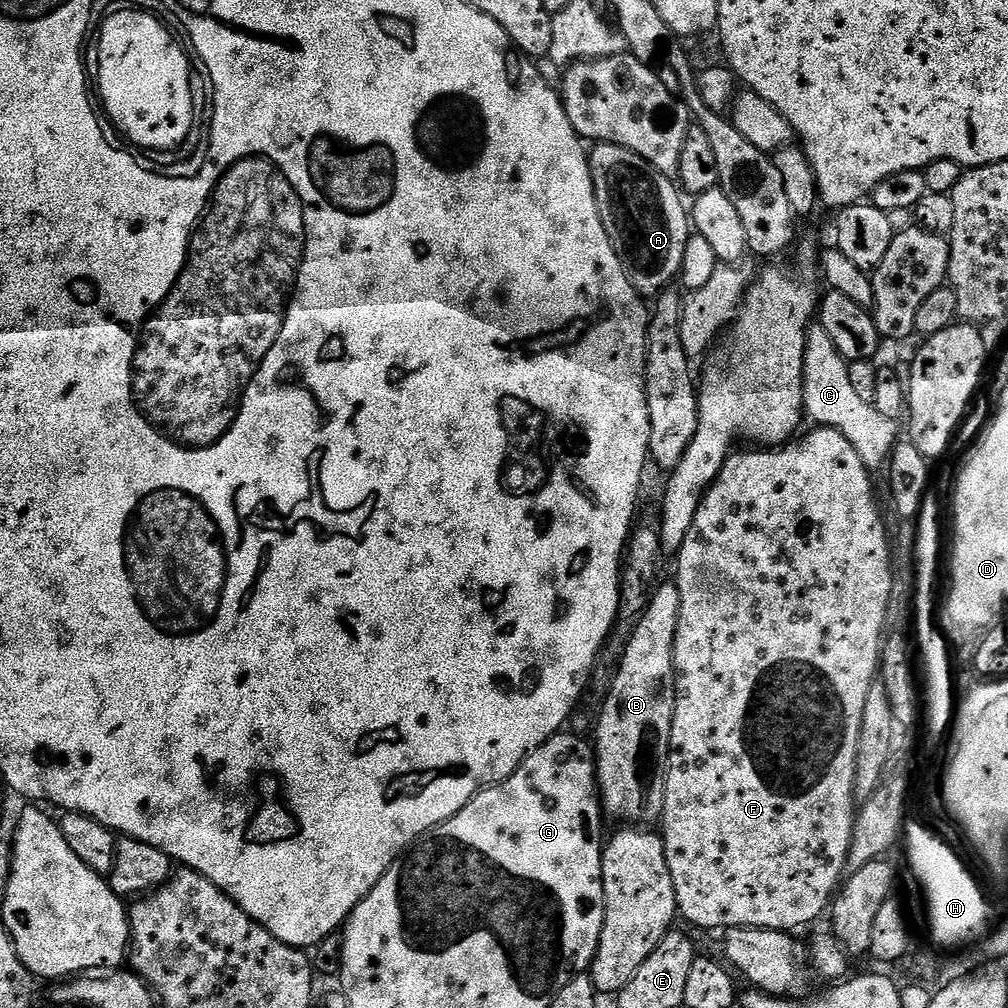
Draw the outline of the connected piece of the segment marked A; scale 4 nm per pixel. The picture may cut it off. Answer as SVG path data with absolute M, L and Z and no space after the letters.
M593 143L588 152L588 165L602 226L606 226L606 234L630 282L641 297L655 297L671 285L668 284L671 280L675 281L679 277L682 254L686 254L686 242L690 235L690 212L681 189L669 177L663 176L654 166L650 166L650 162L634 154L634 150L626 150L617 144Z

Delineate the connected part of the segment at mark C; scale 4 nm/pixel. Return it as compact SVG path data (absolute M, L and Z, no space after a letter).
M818 326L809 327L804 341L804 412L813 421L813 425L822 428L833 428L842 433L846 442L858 450L858 458L870 470L883 469L892 454L892 446L897 443L896 420L887 420L871 404L862 402L854 391L848 373L849 361L833 344L826 343L824 331Z

